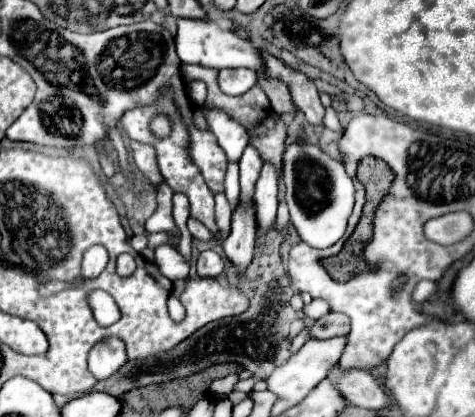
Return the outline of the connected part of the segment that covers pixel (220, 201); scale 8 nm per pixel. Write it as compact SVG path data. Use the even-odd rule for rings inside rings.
M225 193L215 195L215 211L217 211L217 225L221 227L219 239L225 239L229 235L229 221L231 221L231 213L233 213Z

